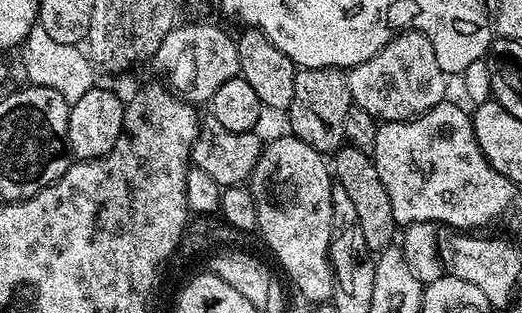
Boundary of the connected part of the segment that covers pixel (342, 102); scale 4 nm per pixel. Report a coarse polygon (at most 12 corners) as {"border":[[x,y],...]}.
{"border":[[341,68],[295,71],[289,131],[323,154],[343,147],[352,106]]}

